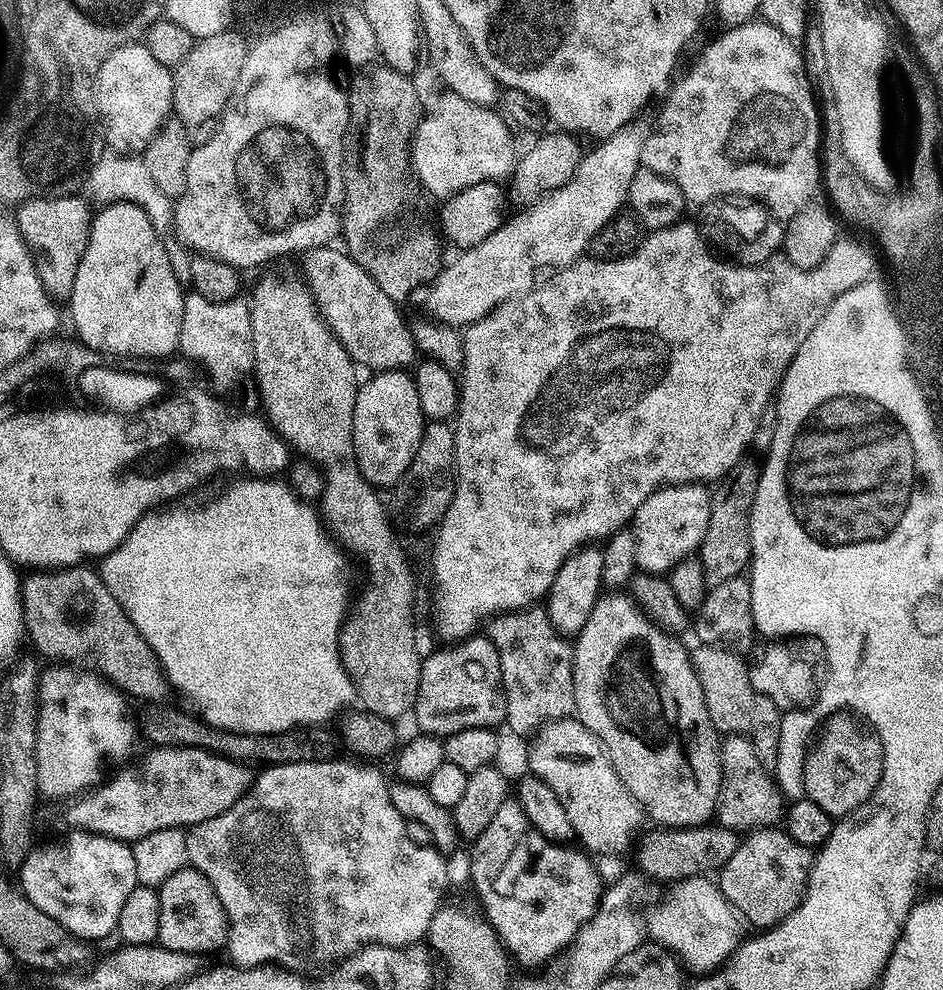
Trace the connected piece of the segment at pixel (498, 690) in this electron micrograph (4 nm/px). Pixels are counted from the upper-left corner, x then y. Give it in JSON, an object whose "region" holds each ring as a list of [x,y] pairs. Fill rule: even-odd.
{"region":[[[473,634],[449,643],[423,657],[414,709],[416,724],[424,734],[451,734],[471,728],[495,729],[508,719],[504,685],[500,683],[498,650],[487,635]]]}

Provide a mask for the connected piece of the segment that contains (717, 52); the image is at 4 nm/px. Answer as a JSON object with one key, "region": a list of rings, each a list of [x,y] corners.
{"region":[[[753,18],[727,30],[729,32],[705,46],[700,57],[693,62],[692,69],[684,77],[681,75],[667,93],[668,101],[660,112],[660,125],[657,126],[656,132],[649,131],[644,137],[640,163],[654,174],[674,182],[674,186],[682,190],[685,201],[708,204],[719,196],[747,198],[749,201],[763,204],[775,219],[787,222],[794,214],[798,214],[798,210],[802,210],[802,206],[813,203],[817,199],[816,191],[819,193],[822,188],[822,113],[818,107],[818,97],[808,80],[804,69],[804,54],[797,41],[786,38],[782,30],[774,30],[774,26],[767,24],[763,18]]]}

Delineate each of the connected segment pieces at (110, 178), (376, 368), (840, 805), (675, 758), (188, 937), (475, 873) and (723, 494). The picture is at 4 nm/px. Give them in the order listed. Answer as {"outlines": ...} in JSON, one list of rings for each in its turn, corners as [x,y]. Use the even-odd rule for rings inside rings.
{"outlines":[[[[108,154],[108,157],[100,160],[98,158],[89,169],[86,181],[87,189],[93,191],[91,199],[94,202],[98,201],[98,204],[102,206],[116,203],[138,205],[150,218],[150,222],[159,234],[160,241],[164,243],[165,248],[175,249],[174,246],[177,247],[178,240],[174,235],[175,207],[173,201],[155,185],[144,162],[132,160],[135,159],[118,154]]],[[[336,246],[311,248],[309,252],[303,253],[302,260],[304,260],[302,274],[312,291],[313,298],[316,299],[320,315],[328,323],[328,329],[335,334],[338,342],[342,342],[352,361],[361,369],[372,368],[368,370],[373,373],[408,370],[417,363],[418,351],[409,321],[407,319],[404,321],[398,304],[378,287],[378,282],[374,282],[374,278],[370,278],[370,274],[366,274],[366,270],[362,270],[362,266],[358,266],[358,262],[354,262],[346,251],[340,248],[338,250]]],[[[848,712],[832,715],[820,726],[807,751],[803,772],[805,799],[833,818],[849,816],[867,802],[884,773],[884,748],[880,739],[859,723],[861,721]]],[[[624,594],[601,595],[600,601],[594,606],[594,610],[590,610],[590,618],[586,618],[586,626],[582,626],[582,630],[575,633],[572,650],[574,706],[576,707],[574,716],[586,726],[586,730],[590,730],[600,739],[600,745],[608,753],[618,778],[622,778],[626,790],[630,790],[632,797],[637,800],[651,821],[652,819],[657,820],[660,826],[668,830],[696,828],[700,824],[709,823],[716,814],[716,803],[720,797],[720,745],[722,736],[710,722],[710,710],[706,710],[706,698],[702,694],[702,682],[698,682],[698,674],[692,665],[692,653],[689,645],[684,645],[680,641],[683,639],[679,635],[668,632],[665,628],[660,628],[640,608],[631,595],[620,595]]],[[[185,866],[178,874],[170,874],[166,882],[158,886],[160,905],[158,906],[158,944],[166,950],[179,952],[216,952],[228,942],[228,919],[210,878],[197,868]]],[[[509,798],[504,805],[502,805],[495,813],[494,819],[490,821],[490,826],[486,826],[486,830],[482,830],[482,834],[471,845],[472,848],[472,884],[476,887],[476,892],[480,895],[478,899],[479,907],[482,909],[485,916],[487,916],[492,928],[500,936],[501,942],[504,943],[505,948],[508,949],[511,959],[516,960],[520,964],[525,964],[528,968],[536,968],[539,964],[547,962],[551,956],[556,956],[565,951],[576,939],[580,928],[595,913],[600,909],[600,901],[602,897],[602,884],[600,886],[600,872],[592,865],[593,857],[587,851],[581,850],[579,847],[568,848],[567,843],[553,842],[548,837],[542,835],[541,832],[532,825],[530,818],[526,818],[526,814],[522,810],[520,801],[515,798]]],[[[748,463],[736,464],[724,475],[724,479],[711,489],[710,526],[706,526],[706,538],[702,538],[698,549],[698,559],[702,562],[704,580],[708,583],[709,589],[741,575],[749,567],[752,559],[750,522],[760,481],[760,468]]]]}

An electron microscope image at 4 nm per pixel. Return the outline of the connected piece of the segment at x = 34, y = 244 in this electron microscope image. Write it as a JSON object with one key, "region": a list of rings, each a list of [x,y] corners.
{"region":[[[73,194],[29,198],[14,212],[22,238],[32,251],[38,278],[42,278],[42,286],[60,302],[71,297],[74,274],[78,274],[78,262],[86,250],[86,242],[92,229],[94,212],[93,209],[88,209],[89,201],[84,201],[82,197],[83,195]]]}

